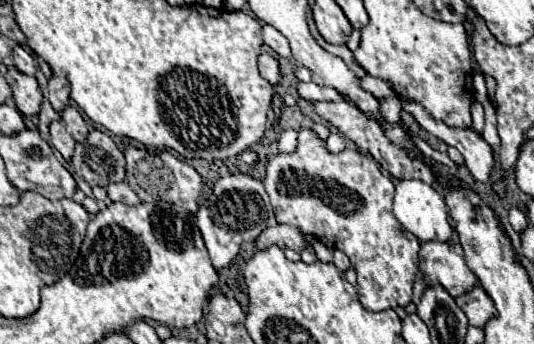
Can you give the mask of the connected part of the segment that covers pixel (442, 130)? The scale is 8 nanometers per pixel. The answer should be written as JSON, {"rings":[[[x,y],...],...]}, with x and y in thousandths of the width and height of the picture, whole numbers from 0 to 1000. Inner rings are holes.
{"rings":[[[755,288],[751,305],[758,323],[766,323],[781,346],[781,358],[800,387],[807,387],[807,392],[830,404],[837,422],[852,427],[871,456],[871,480],[893,526],[916,526],[916,515],[923,503],[923,480],[927,480],[923,433],[916,416],[904,410],[904,398],[897,387],[890,387],[886,375],[848,375],[848,369],[837,369],[833,358],[818,358],[777,294]]]}

